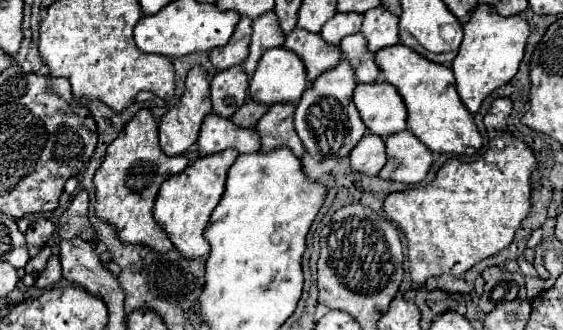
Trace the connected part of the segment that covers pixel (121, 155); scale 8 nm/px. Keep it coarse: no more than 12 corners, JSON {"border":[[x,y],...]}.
{"border":[[139,110],[95,172],[95,212],[121,242],[169,252],[159,186],[189,164]]}

